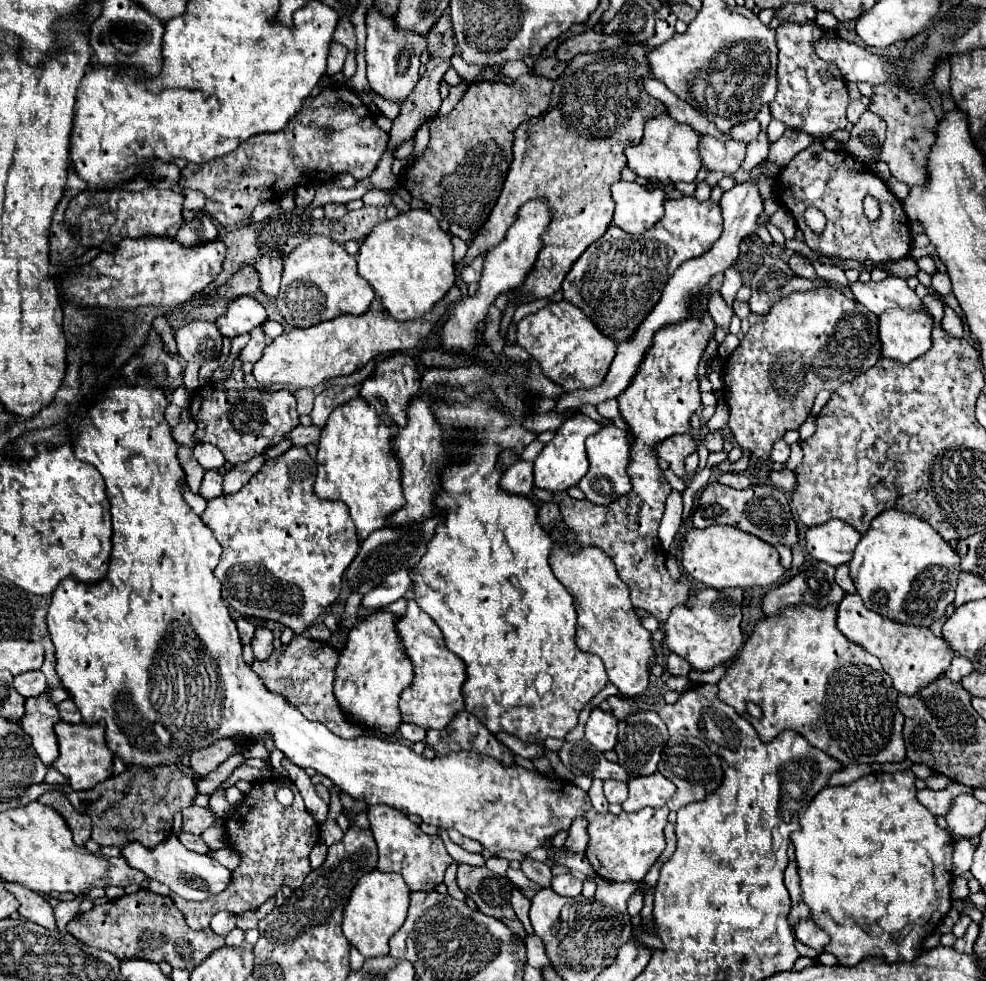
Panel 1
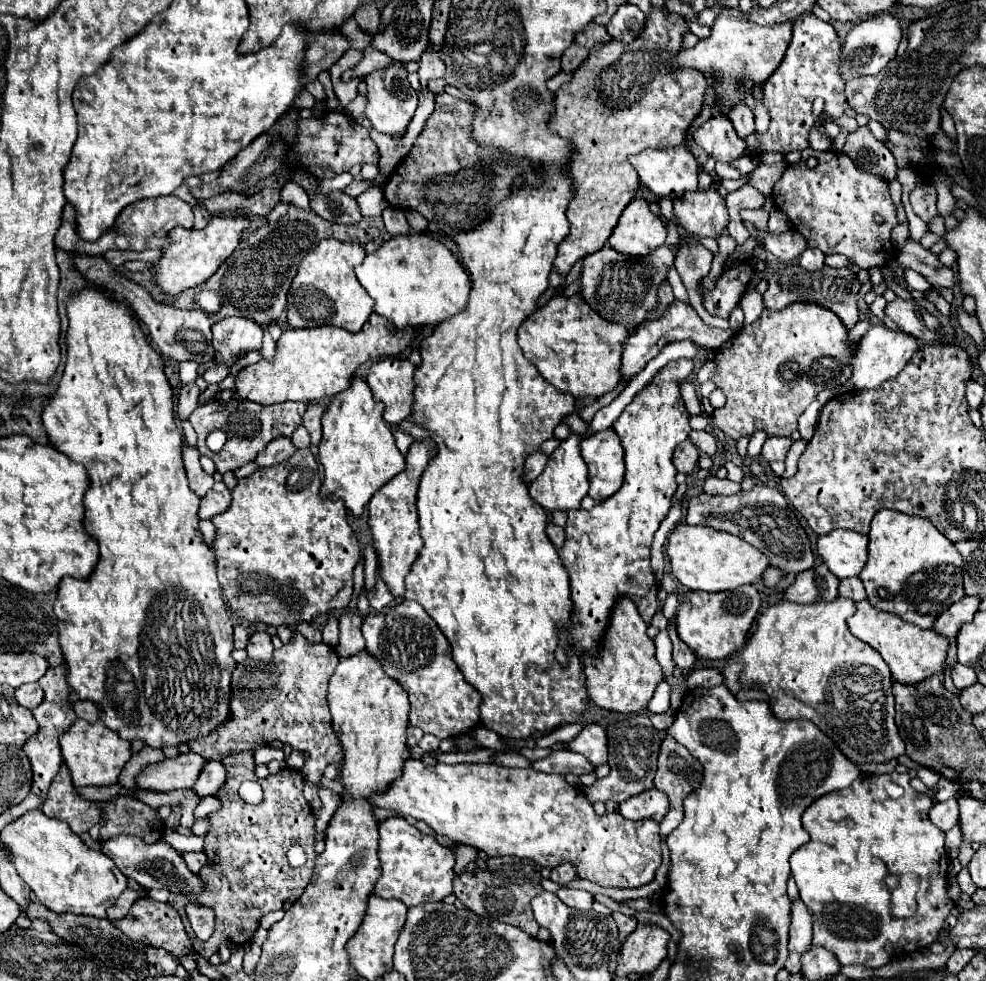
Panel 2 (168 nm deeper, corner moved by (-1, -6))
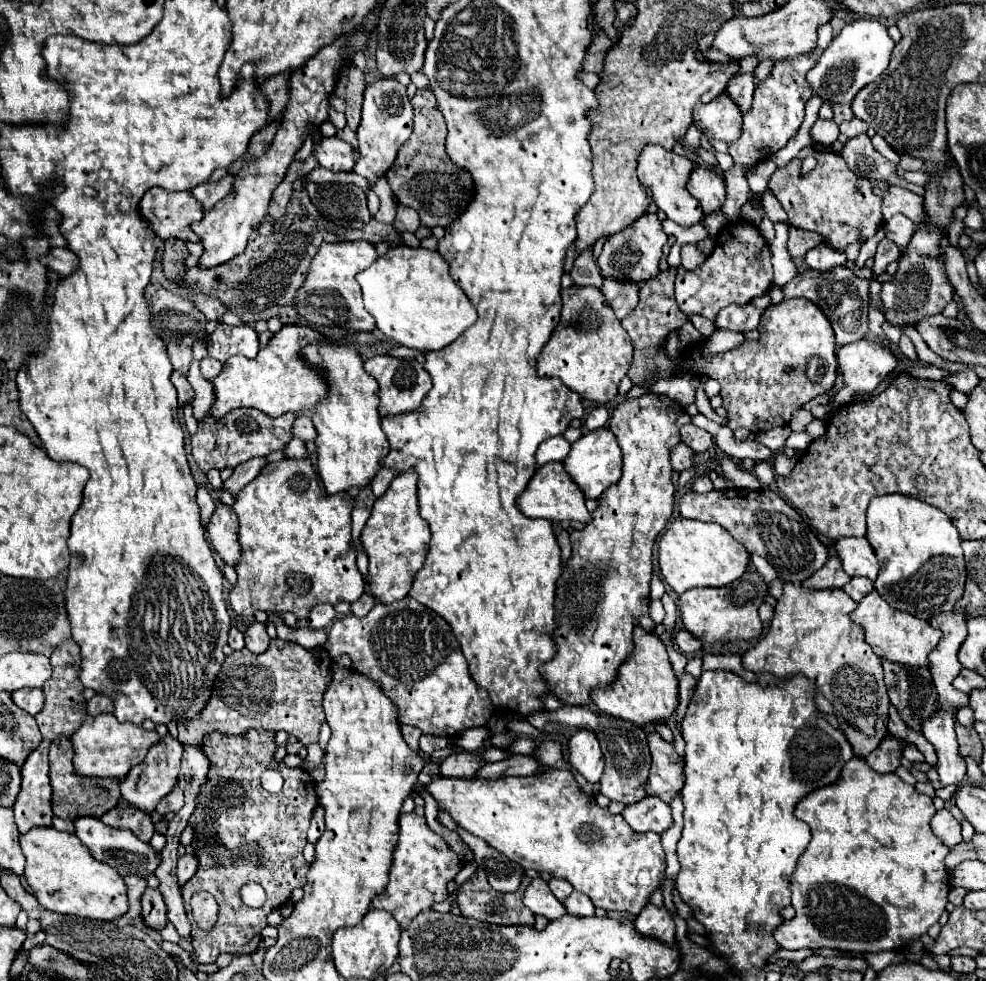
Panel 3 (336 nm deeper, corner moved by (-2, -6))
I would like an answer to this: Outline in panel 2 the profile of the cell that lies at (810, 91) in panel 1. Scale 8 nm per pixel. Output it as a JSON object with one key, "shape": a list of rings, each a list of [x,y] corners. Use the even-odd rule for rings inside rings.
{"shape":[[[803,14],[795,20],[793,26],[793,40],[787,48],[787,54],[783,62],[779,64],[779,70],[763,82],[763,102],[767,102],[767,110],[771,116],[769,130],[765,134],[753,134],[757,146],[747,146],[745,154],[753,152],[783,152],[789,154],[793,150],[805,150],[807,148],[807,134],[813,128],[813,112],[811,104],[815,98],[825,98],[825,114],[831,118],[843,116],[847,110],[847,98],[845,98],[845,84],[839,76],[839,54],[841,54],[841,42],[835,34],[833,26],[829,22],[819,20],[815,14]]]}

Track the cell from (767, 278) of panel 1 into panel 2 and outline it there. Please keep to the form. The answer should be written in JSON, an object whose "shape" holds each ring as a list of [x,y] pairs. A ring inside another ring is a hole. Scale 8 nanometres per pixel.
{"shape":[[[793,264],[787,268],[775,270],[769,276],[769,288],[763,294],[763,298],[765,298],[765,308],[769,308],[769,310],[781,310],[793,302],[819,304],[819,306],[835,312],[841,318],[843,326],[847,326],[847,330],[851,330],[859,320],[859,306],[857,306],[859,290],[861,290],[861,282],[857,280],[855,272],[847,266],[843,266],[843,268],[823,266],[821,270],[809,272],[809,270],[803,270],[801,266]]]}

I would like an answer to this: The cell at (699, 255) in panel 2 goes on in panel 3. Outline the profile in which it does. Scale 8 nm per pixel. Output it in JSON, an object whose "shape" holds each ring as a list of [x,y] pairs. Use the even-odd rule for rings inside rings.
{"shape":[[[684,244],[682,246],[682,266],[686,270],[696,270],[698,266],[704,264],[708,254],[704,254],[696,244]]]}

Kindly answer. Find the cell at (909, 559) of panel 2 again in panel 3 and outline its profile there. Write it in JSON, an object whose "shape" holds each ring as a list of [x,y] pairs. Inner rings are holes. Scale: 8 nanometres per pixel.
{"shape":[[[890,494],[890,496],[878,496],[868,506],[868,532],[866,538],[872,544],[878,562],[880,562],[880,574],[874,582],[876,592],[896,610],[914,614],[922,620],[930,620],[936,612],[950,612],[958,600],[964,594],[964,582],[966,582],[966,564],[964,554],[960,548],[960,536],[952,520],[938,508],[908,498],[902,494]]]}

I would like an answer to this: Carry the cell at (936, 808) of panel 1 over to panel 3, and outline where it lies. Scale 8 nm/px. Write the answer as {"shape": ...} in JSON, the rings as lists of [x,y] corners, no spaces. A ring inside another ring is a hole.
{"shape":[[[948,808],[944,810],[938,810],[934,816],[932,816],[932,832],[946,844],[946,846],[956,846],[960,840],[962,840],[962,834],[960,834],[960,822],[950,814]]]}

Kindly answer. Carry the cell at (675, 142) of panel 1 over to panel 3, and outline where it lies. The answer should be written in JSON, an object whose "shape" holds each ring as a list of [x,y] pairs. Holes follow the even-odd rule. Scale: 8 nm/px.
{"shape":[[[648,144],[644,146],[640,158],[638,158],[638,178],[644,186],[650,188],[652,200],[658,204],[658,208],[674,222],[682,226],[690,226],[702,220],[702,210],[696,198],[692,198],[686,190],[686,182],[694,170],[694,162],[690,162],[686,156],[680,156],[672,150],[664,150],[662,146]]]}

